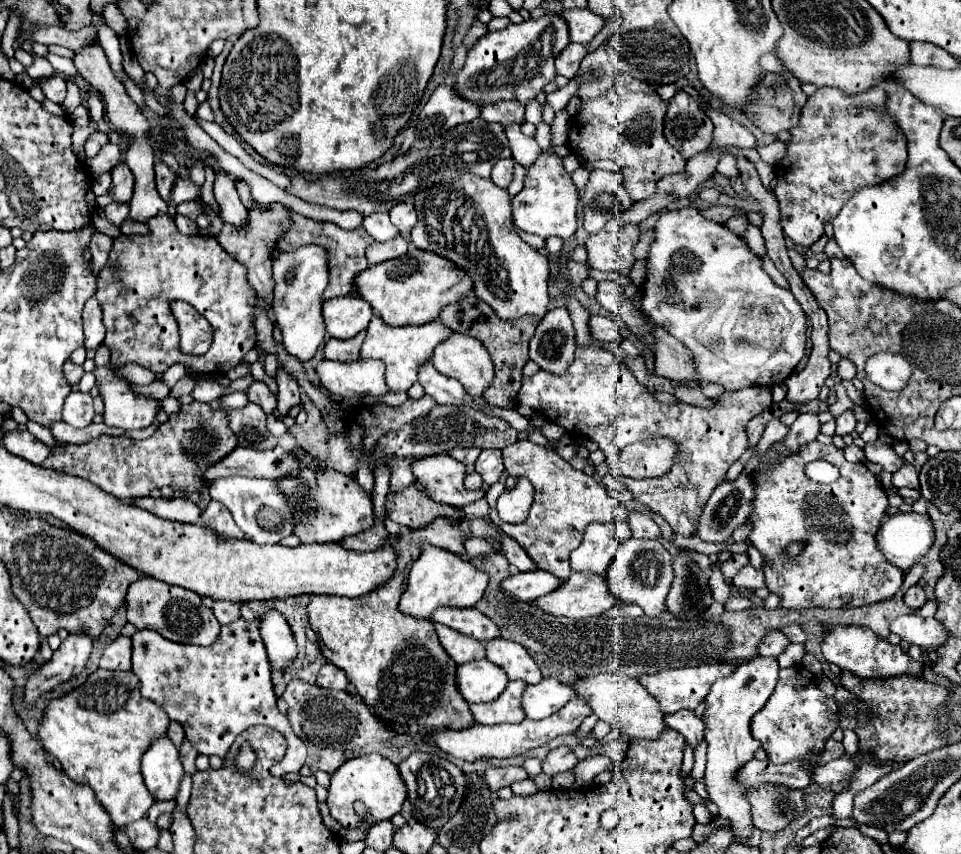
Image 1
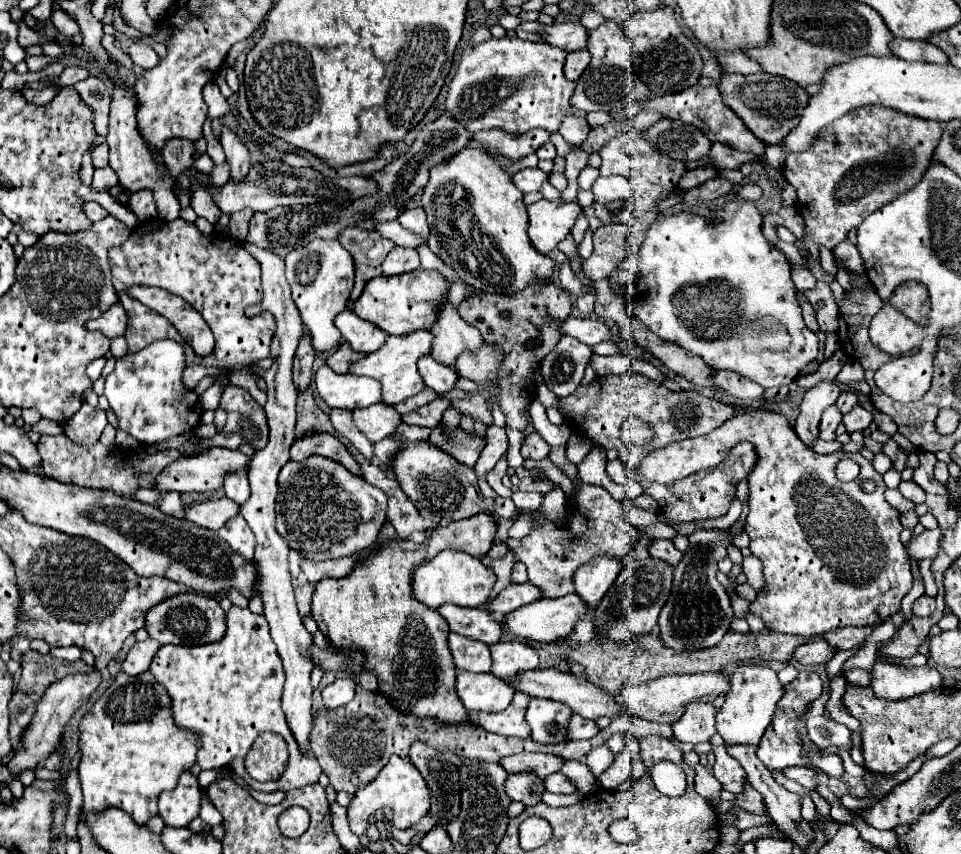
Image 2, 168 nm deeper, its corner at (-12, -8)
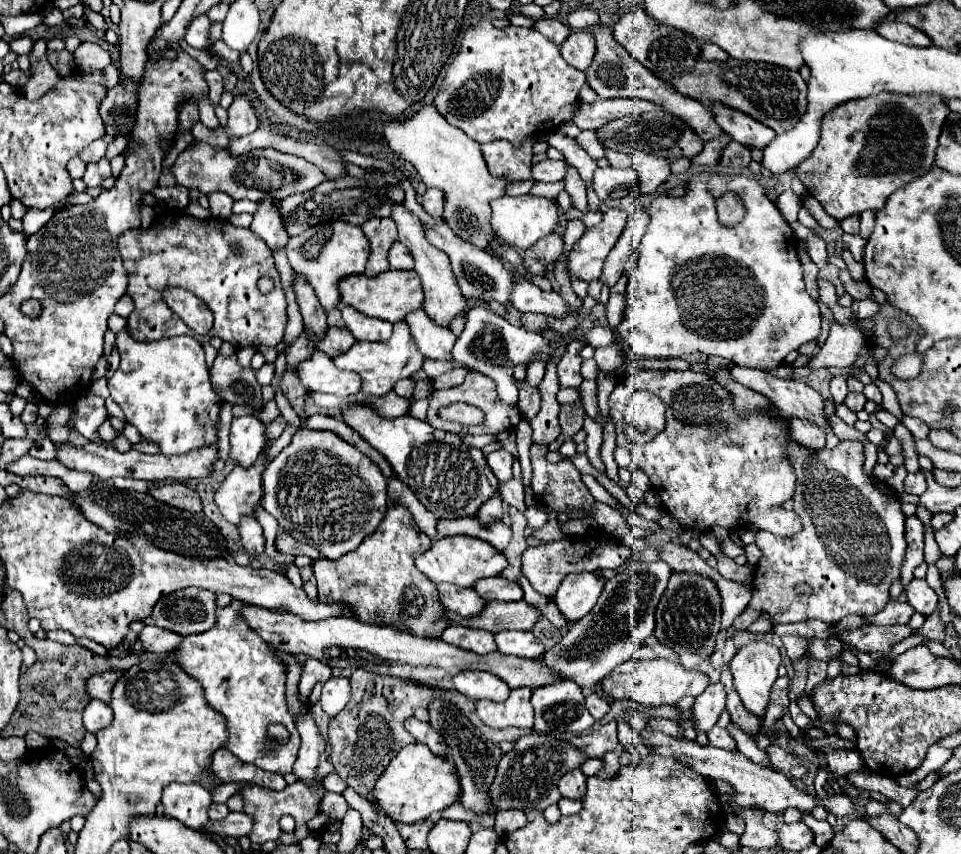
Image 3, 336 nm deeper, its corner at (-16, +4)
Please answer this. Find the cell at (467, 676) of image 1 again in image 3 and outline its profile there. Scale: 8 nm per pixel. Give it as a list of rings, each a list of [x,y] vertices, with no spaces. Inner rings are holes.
[[[466,670],[456,674],[454,688],[472,700],[486,698],[494,702],[504,702],[510,694],[510,688],[498,676],[480,670]]]

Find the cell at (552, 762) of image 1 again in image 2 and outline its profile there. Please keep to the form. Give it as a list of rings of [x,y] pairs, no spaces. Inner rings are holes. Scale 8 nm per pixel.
[[[562,772],[550,774],[550,776],[544,780],[544,784],[546,784],[546,790],[548,790],[548,792],[554,792],[554,794],[572,794],[572,792],[576,790],[574,782],[572,782],[568,776],[564,776]]]

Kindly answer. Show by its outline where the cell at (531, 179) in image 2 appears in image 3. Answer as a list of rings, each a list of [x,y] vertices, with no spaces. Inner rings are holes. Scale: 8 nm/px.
[[[542,160],[540,164],[532,166],[534,172],[534,180],[542,180],[542,182],[558,182],[564,180],[568,170],[568,162],[556,162],[556,160]]]

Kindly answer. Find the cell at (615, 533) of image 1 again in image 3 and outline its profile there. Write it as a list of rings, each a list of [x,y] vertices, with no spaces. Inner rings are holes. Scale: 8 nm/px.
[[[594,572],[566,576],[554,596],[554,602],[564,620],[570,624],[584,618],[596,604],[600,588],[604,588],[604,580],[596,578]]]

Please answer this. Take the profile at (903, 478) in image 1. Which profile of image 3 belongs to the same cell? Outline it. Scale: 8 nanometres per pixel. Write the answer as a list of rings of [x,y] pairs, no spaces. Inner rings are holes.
[[[922,472],[908,474],[906,480],[904,480],[904,490],[906,490],[908,494],[916,494],[916,496],[924,494],[924,492],[926,492],[926,478],[924,478],[924,474],[922,474]]]

